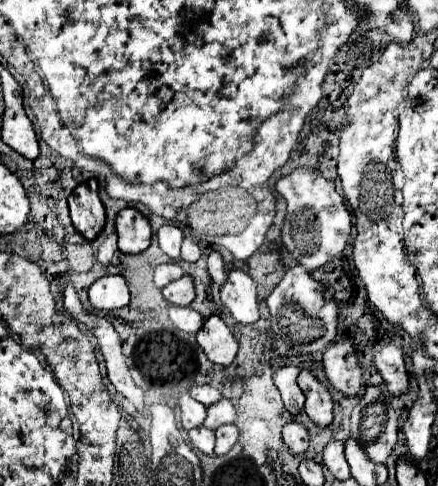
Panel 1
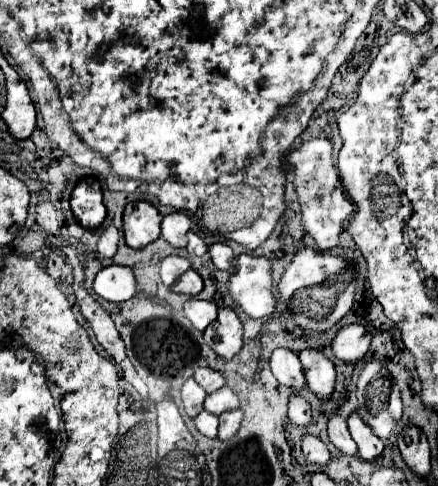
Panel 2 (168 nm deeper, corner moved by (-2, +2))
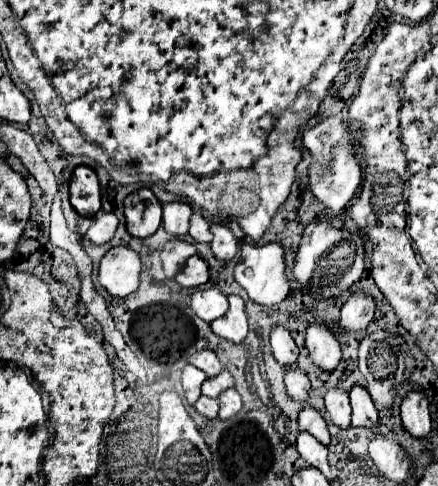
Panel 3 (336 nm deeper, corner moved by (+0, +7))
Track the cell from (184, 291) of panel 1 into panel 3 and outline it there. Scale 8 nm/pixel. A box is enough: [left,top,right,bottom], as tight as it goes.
[175,254,209,288]

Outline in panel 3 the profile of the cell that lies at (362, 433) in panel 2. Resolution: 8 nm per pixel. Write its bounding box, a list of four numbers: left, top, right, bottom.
[349,384,379,426]

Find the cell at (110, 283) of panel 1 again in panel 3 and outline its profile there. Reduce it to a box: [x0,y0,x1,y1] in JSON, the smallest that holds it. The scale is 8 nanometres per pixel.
[99,246,141,298]

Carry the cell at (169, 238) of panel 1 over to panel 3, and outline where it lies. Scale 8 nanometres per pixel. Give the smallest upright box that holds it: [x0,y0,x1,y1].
[163,202,193,236]

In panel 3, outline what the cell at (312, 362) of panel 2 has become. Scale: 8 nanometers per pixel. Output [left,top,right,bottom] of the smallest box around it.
[305,324,341,370]

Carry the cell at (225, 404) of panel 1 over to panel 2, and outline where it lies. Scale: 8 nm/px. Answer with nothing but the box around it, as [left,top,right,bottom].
[205,387,239,415]

